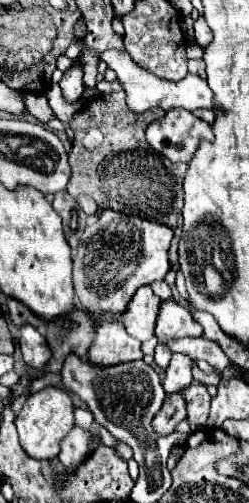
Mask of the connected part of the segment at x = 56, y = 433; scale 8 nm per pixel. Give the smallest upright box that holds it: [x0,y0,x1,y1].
[16,387,74,459]

